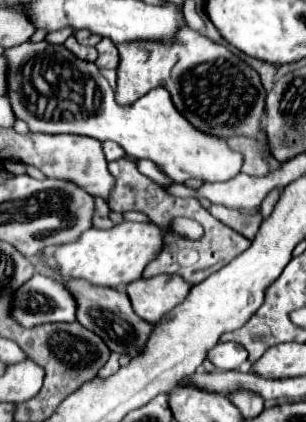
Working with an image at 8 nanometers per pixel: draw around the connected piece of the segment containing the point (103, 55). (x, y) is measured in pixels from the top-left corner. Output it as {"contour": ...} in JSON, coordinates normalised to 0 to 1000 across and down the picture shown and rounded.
{"contour":[[[333,92],[314,107],[314,121],[320,121],[320,140],[307,145],[314,159],[327,159],[327,164],[333,159],[340,164],[379,164],[386,159],[386,121],[359,92]]]}

